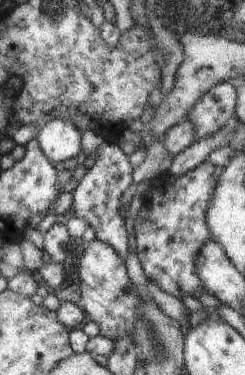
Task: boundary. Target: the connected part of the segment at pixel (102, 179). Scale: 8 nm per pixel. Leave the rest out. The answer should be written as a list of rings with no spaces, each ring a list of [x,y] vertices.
[[[94,131],[82,133],[82,150],[87,152],[87,155],[96,152],[98,157],[95,164],[86,172],[78,186],[72,191],[73,204],[69,212],[72,216],[83,218],[88,226],[92,226],[95,230],[96,238],[111,245],[115,254],[121,260],[126,261],[130,252],[128,251],[127,230],[119,211],[119,205],[123,192],[132,183],[133,167],[129,162],[129,156],[123,153],[119,145],[115,145],[113,142],[105,142],[103,137],[98,136]]]

